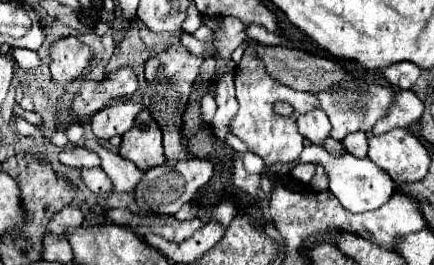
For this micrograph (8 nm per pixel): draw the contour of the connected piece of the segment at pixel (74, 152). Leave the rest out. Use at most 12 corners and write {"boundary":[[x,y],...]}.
{"boundary":[[64,146],[58,160],[70,168],[100,166],[98,154]]}

